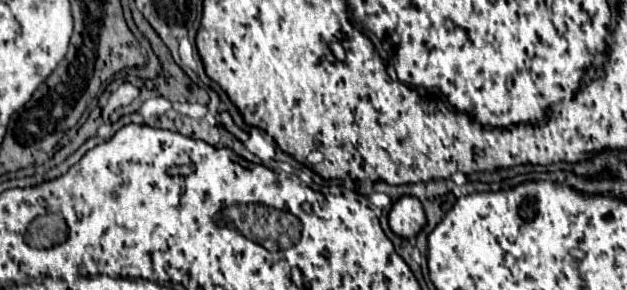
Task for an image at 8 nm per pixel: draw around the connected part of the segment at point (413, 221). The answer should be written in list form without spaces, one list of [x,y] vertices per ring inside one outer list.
[[[401,196],[389,212],[389,228],[403,238],[413,238],[425,226],[423,206],[415,196]]]

